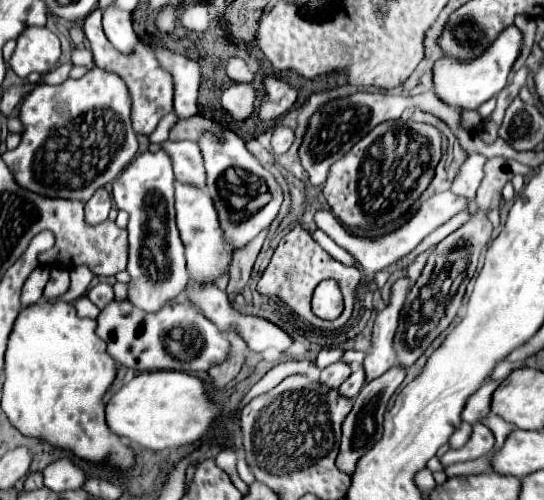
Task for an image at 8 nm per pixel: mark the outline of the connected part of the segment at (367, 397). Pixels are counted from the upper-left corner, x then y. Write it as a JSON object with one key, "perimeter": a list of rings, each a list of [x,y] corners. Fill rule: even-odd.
{"perimeter":[[[395,365],[395,367],[391,367],[391,371],[385,371],[377,379],[369,381],[363,387],[363,391],[357,395],[355,405],[353,405],[353,411],[343,421],[343,437],[341,437],[339,457],[337,457],[337,467],[341,471],[345,471],[345,473],[355,471],[355,463],[383,437],[383,415],[387,411],[387,405],[389,405],[391,395],[403,383],[405,375],[407,375],[407,371],[403,371],[403,367],[399,367],[399,365]]]}

